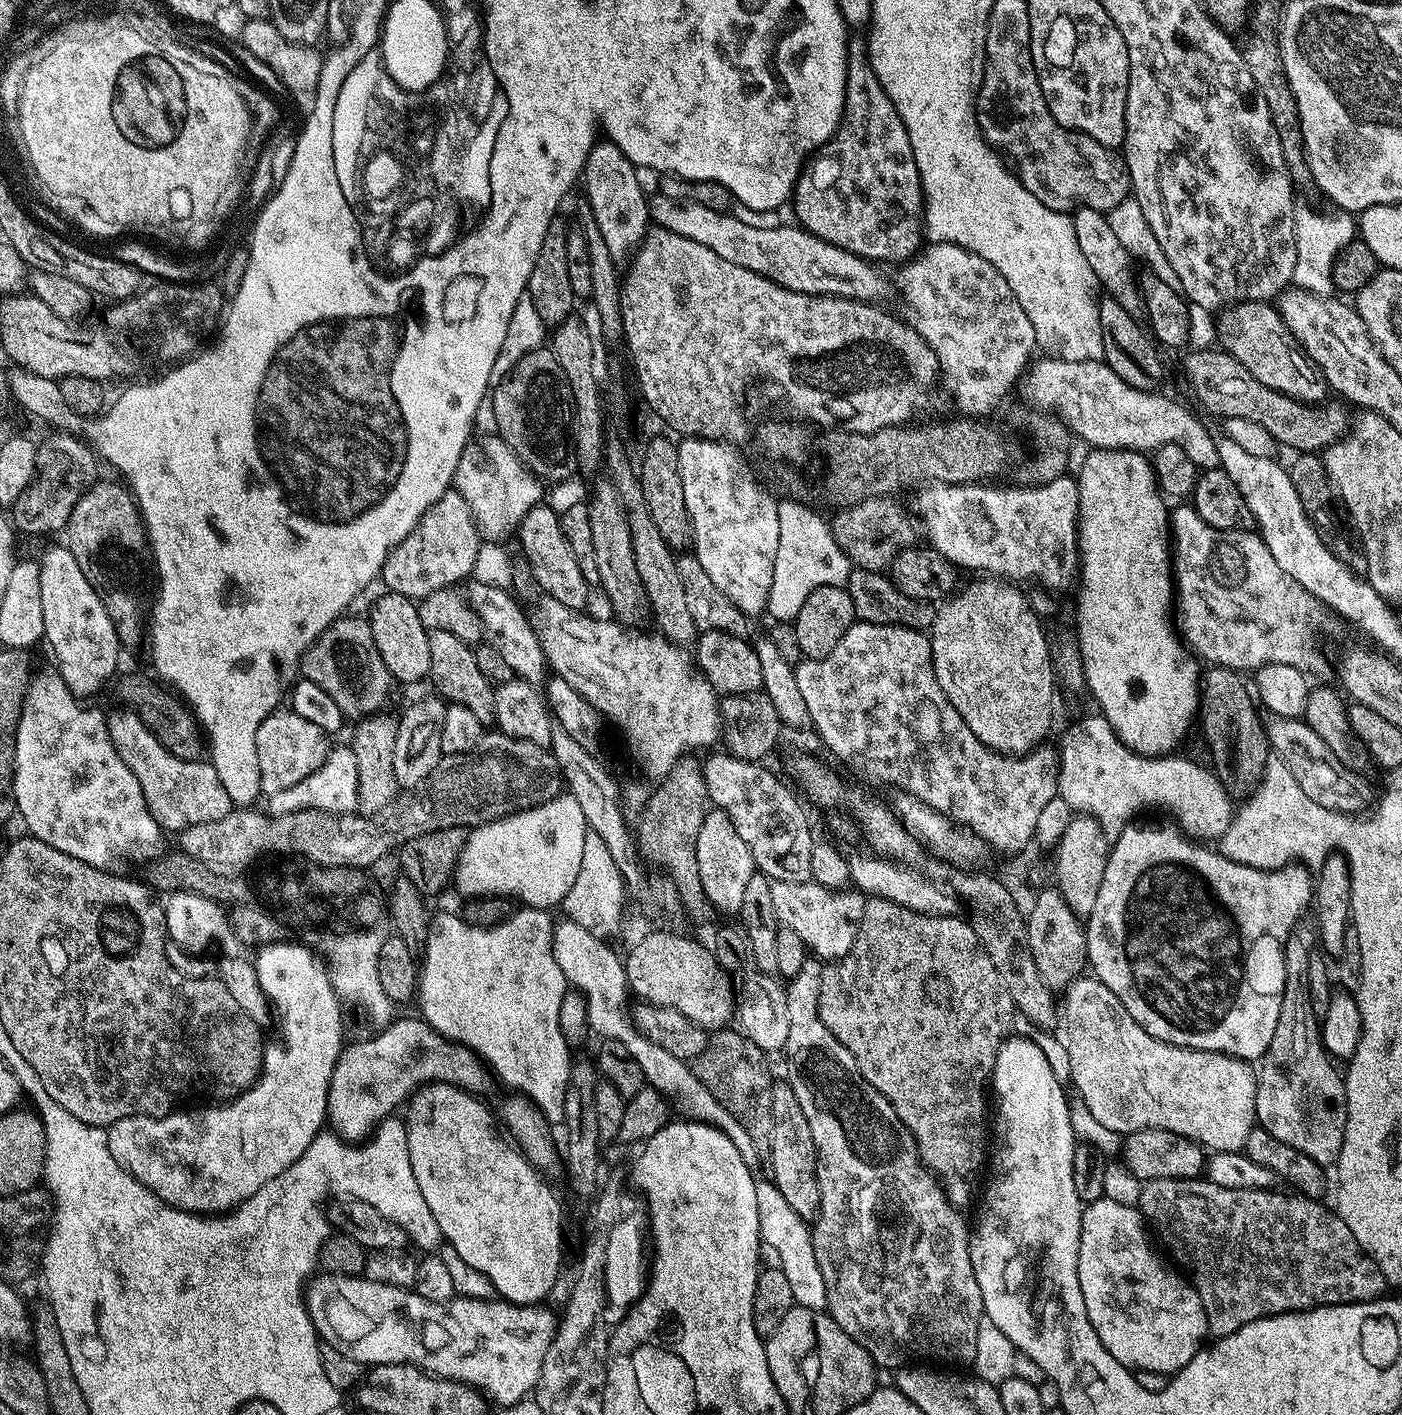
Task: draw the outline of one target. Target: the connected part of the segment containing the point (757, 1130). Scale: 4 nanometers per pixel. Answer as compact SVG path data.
M728 1030L717 1031L711 1037L708 1049L694 1062L694 1072L699 1083L701 1080L708 1087L707 1095L713 1101L716 1099L740 1123L740 1128L748 1135L757 1158L761 1162L767 1162L770 1158L770 1138L774 1130L772 1109L774 1077L768 1073L769 1057L764 1049L755 1044L743 1031L724 1031Z

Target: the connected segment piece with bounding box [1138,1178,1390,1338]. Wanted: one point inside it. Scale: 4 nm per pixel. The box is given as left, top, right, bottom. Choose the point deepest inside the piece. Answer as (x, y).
(1249, 1253)

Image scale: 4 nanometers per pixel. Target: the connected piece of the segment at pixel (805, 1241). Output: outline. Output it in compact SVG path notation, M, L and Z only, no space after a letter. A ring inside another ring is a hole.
M775 1186L759 1187L758 1210L760 1212L760 1239L776 1251L778 1267L790 1278L794 1286L796 1304L802 1308L828 1307L827 1280L818 1264L812 1245L812 1228L796 1213L794 1206L782 1198L782 1190Z

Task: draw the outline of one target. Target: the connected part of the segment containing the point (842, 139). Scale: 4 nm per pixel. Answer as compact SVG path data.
M856 66L849 67L848 81L846 82L846 92L844 94L844 113L840 118L840 125L836 127L836 132L820 148L812 152L810 159L801 167L800 173L796 178L796 185L790 197L791 207L796 207L796 216L799 227L805 232L812 232L818 238L830 242L839 248L845 248L848 252L853 252L856 256L863 256L869 262L881 262L885 260L888 264L900 264L903 260L908 260L916 251L921 251L922 245L926 240L926 199L924 197L924 183L920 180L920 170L916 165L914 150L910 142L910 134L882 82L878 80L871 66L856 69Z

